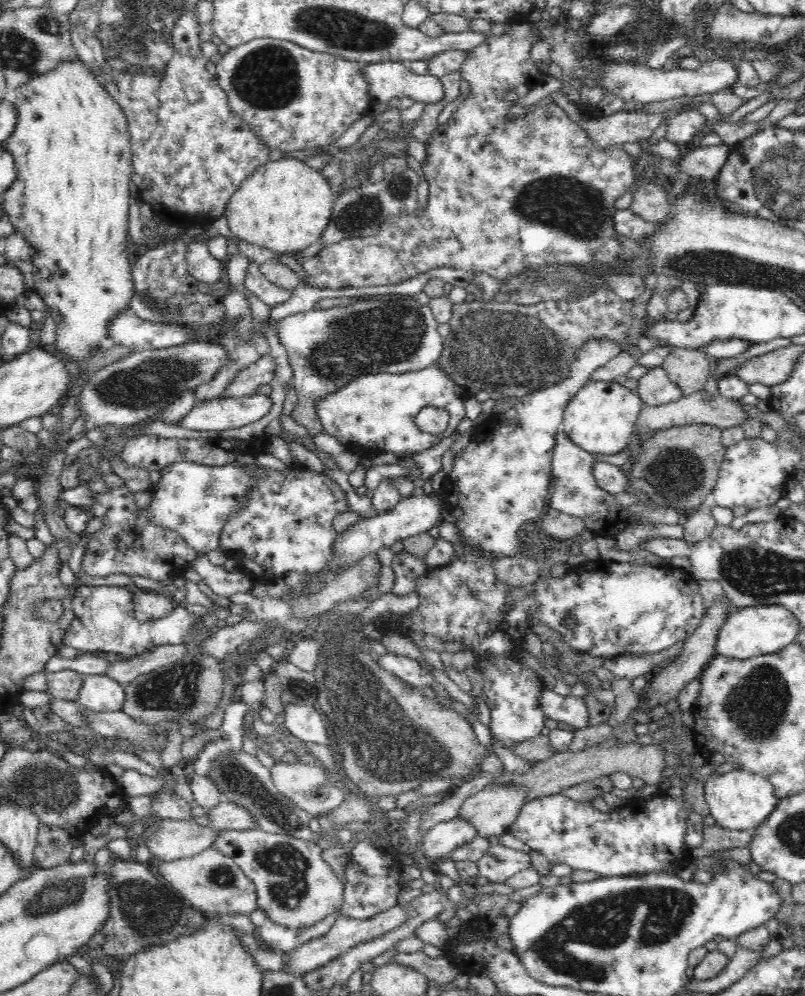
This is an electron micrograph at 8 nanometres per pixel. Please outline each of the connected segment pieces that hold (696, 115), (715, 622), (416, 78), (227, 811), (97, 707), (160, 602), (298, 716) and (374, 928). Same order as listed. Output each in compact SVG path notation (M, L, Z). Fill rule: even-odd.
M696 109L685 110L674 116L668 116L668 118L664 118L664 123L667 125L666 140L680 147L694 145L708 126L704 114Z
M726 594L715 600L715 603L705 611L705 615L696 627L696 630L684 640L680 653L672 659L670 666L666 666L662 672L652 679L651 688L647 692L648 698L641 700L639 706L636 708L637 711L643 712L642 706L645 707L645 710L648 710L649 708L653 709L658 704L665 705L673 698L677 698L678 693L686 684L690 684L692 680L700 678L705 667L716 655L716 640L718 634L720 634L720 628L724 626L726 618L728 618L733 609L730 599L728 599Z
M361 63L361 73L368 83L370 96L380 104L403 96L427 104L440 102L444 98L441 78L413 73L408 63Z
M232 801L218 803L212 810L203 812L210 818L209 825L219 832L223 830L248 830L257 827L252 813Z
M86 675L76 701L90 711L120 711L125 703L125 687L108 675Z
M132 587L132 595L134 595L134 618L138 622L154 622L164 618L166 614L170 614L177 602L172 597L160 595L155 591L139 589Z
M285 704L284 726L302 742L316 742L329 746L322 716L315 705Z
M396 905L390 908L390 910L386 910L367 920L356 920L356 918L340 916L328 934L314 938L296 949L294 956L288 960L285 970L297 976L310 972L311 970L316 970L358 944L375 940L381 935L389 934L401 928L407 924L408 920L409 909L400 905Z

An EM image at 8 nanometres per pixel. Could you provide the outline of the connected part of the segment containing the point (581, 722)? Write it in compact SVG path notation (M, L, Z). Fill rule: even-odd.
M544 689L539 703L546 718L566 722L577 729L588 726L588 705L584 697L574 696L572 693L562 696L550 689Z

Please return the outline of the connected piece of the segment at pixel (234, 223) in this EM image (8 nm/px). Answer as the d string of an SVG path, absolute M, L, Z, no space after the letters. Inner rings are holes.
M294 157L260 165L225 208L230 232L248 244L258 244L273 252L296 252L308 248L328 226L336 195L319 170Z

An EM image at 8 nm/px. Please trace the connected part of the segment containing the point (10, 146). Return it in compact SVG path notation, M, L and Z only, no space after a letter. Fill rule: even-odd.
M80 58L72 61L61 62L55 69L50 69L44 74L33 76L28 82L20 84L11 90L12 101L17 106L17 121L14 132L5 140L6 150L12 153L15 167L17 168L17 179L14 184L4 193L4 212L9 216L9 222L14 230L20 231L26 241L30 242L36 249L36 256L32 260L34 265L34 291L42 298L43 302L50 309L58 309L60 313L60 326L57 326L57 337L54 342L55 348L62 354L70 356L73 360L88 361L92 354L100 351L107 345L109 322L120 311L129 308L129 304L135 295L135 282L133 281L132 262L133 255L129 246L130 237L128 235L128 204L132 201L130 196L130 182L132 176L132 151L131 134L128 130L128 121L118 102L114 97L106 93L102 83L98 81L96 75L84 65Z

